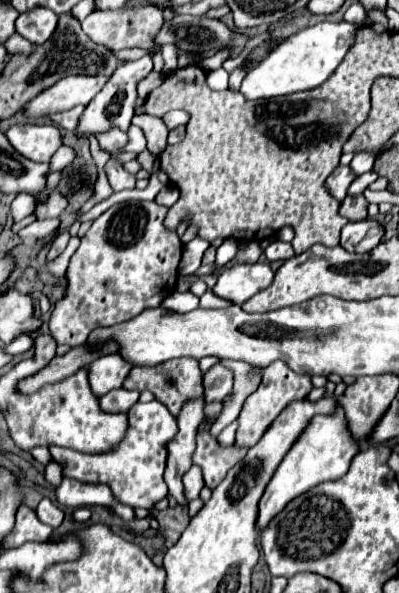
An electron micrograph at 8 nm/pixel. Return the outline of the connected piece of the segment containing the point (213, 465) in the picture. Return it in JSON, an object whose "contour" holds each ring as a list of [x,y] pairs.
{"contour":[[[209,429],[197,433],[197,449],[193,453],[193,465],[199,465],[203,471],[205,487],[213,489],[225,479],[225,473],[235,467],[247,453],[247,447],[221,447],[219,441],[209,433]]]}

